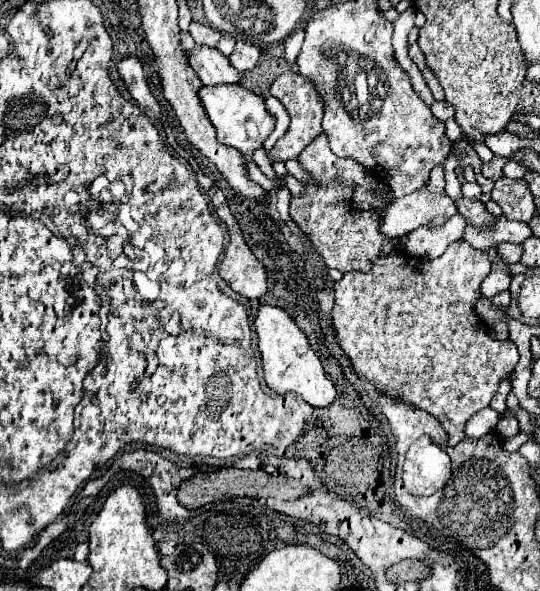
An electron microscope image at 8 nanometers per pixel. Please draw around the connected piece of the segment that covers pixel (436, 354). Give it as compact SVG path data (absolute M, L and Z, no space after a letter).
M457 240L453 244L449 244L449 248L445 250L443 256L435 258L435 260L425 260L425 258L415 258L415 256L405 256L405 254L393 254L387 258L375 258L371 264L369 272L349 272L345 274L339 282L335 282L335 304L333 304L333 326L337 332L337 340L341 350L349 356L353 368L357 374L365 376L365 380L369 380L379 392L387 392L387 396L395 396L397 400L409 402L425 412L429 412L435 420L439 420L439 424L445 428L447 432L447 444L455 446L461 438L465 438L463 428L467 424L467 420L477 414L479 410L487 408L491 398L495 396L495 388L499 386L499 382L513 372L513 368L519 362L519 352L517 346L513 342L499 342L493 340L487 334L487 326L475 316L475 302L479 300L479 286L481 282L487 278L487 274L491 272L491 260L485 252L479 252L475 248L471 248L465 240Z

